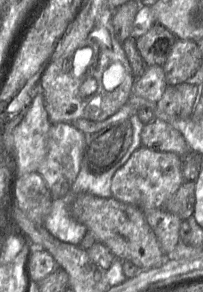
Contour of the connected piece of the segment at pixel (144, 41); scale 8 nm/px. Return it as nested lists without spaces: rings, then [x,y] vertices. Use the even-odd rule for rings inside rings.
[[[155,24],[137,38],[137,48],[148,66],[163,66],[177,40],[169,29]]]

